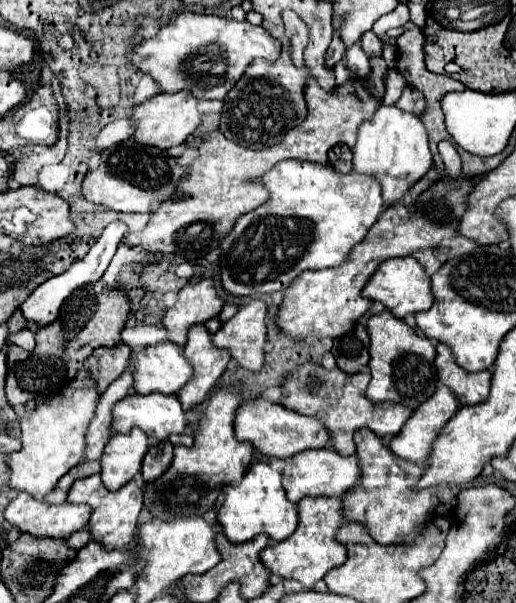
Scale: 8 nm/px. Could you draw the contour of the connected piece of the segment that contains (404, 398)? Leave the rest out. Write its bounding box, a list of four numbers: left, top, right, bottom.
[367,310,437,410]

